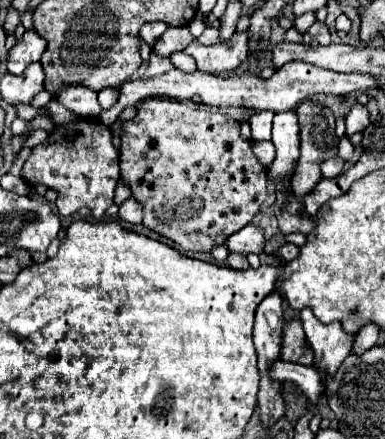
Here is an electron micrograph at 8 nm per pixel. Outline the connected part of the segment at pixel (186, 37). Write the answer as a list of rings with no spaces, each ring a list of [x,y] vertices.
[[[180,26],[180,28],[168,28],[156,42],[154,52],[160,56],[170,56],[174,52],[184,50],[190,42],[194,40],[194,36],[190,34],[188,26]]]

